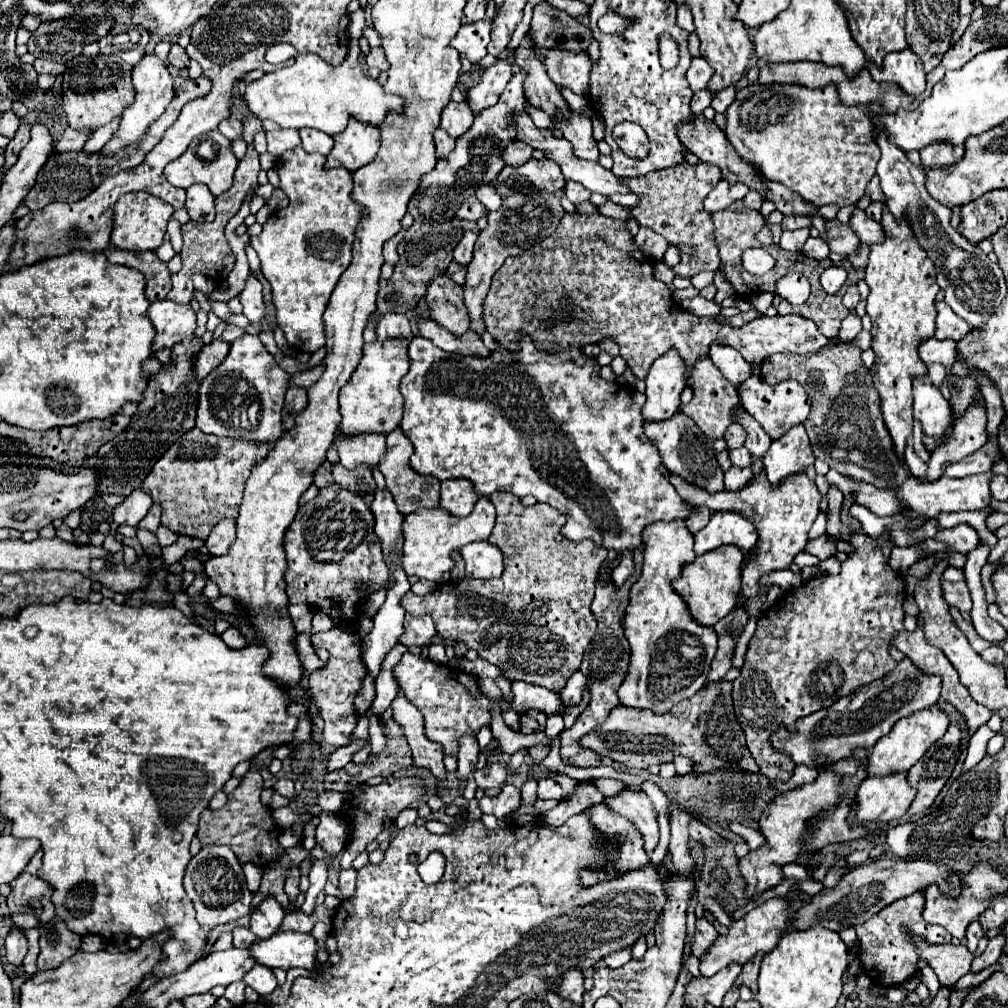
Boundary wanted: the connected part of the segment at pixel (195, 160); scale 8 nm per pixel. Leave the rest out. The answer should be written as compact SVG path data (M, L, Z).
M219 131L209 133L209 135L205 137L205 141L211 141L211 149L213 149L213 159L211 159L211 161L205 161L205 157L199 155L199 145L201 145L201 143L199 143L199 141L193 141L193 143L189 145L189 149L187 149L181 157L173 159L173 161L165 167L165 177L167 177L167 181L169 181L171 185L183 187L183 189L191 187L193 183L205 183L213 195L221 195L221 193L225 193L225 191L231 187L231 183L233 183L233 173L235 173L239 161L237 161L237 157L235 157L233 151L231 151L231 141L229 141L227 137L223 137Z

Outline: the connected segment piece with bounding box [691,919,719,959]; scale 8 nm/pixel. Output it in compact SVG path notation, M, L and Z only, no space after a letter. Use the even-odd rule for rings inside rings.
M699 919L697 921L697 935L695 935L695 939L693 939L693 943L691 943L691 953L699 959L699 957L703 957L703 953L707 953L707 949L711 949L711 945L715 943L715 937L717 937L719 933L715 931L715 927L709 923L709 921L705 921L705 919Z

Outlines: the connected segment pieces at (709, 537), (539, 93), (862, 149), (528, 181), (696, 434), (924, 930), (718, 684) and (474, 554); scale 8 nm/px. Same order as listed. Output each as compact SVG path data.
M715 511L707 527L697 531L693 537L697 555L729 543L737 545L743 551L749 551L757 541L757 529L737 511Z
M525 35L521 45L517 47L515 61L517 61L519 69L529 73L529 77L523 83L527 103L535 105L537 109L545 109L545 113L553 119L553 123L567 121L567 117L571 117L569 115L571 109L569 109L567 101L563 99L559 87L547 77L545 65L535 57L529 35Z
M747 85L737 93L725 117L725 137L733 143L743 161L751 163L767 181L787 185L817 207L829 203L837 203L839 207L857 203L865 195L865 185L875 175L875 165L881 157L871 135L873 127L869 117L859 107L843 105L833 85L823 89L805 89L799 85Z
M529 159L521 167L505 165L495 179L495 189L501 197L507 193L531 193L531 191L547 191L557 193L563 189L563 173L559 165L551 159L537 161Z
M679 411L675 413L675 417L667 421L645 421L645 435L657 445L663 457L663 465L671 473L683 477L687 483L697 485L709 493L717 493L723 489L723 471L717 463L713 439L705 437L705 433L695 425L695 421L691 421L691 417Z
M913 893L911 897L905 897L903 901L895 901L895 905L889 905L883 909L883 913L875 913L871 921L865 921L863 925L857 925L857 937L859 937L859 959L869 975L869 979L875 985L903 985L907 979L915 977L919 973L919 955L915 953L915 941L911 937L923 937L925 941L931 941L933 945L949 943L953 937L939 925L931 925L923 921L923 893Z
M715 681L703 685L695 697L679 701L675 709L665 715L647 713L641 709L615 707L603 729L595 729L583 737L581 745L597 751L603 757L611 757L627 767L645 769L651 765L671 763L675 757L683 755L693 761L695 771L713 771L717 767L741 767L745 771L759 771L755 759L751 757L745 745L745 733L735 719L733 699L731 699L733 681Z
M475 541L461 549L467 577L493 579L503 573L503 553L489 541Z

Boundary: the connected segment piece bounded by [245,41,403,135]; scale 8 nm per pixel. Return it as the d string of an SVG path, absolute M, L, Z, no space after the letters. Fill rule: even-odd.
M351 41L349 53L339 67L325 63L313 53L301 53L295 57L295 63L291 67L265 73L261 79L247 85L245 107L249 115L255 115L261 121L271 119L283 129L313 127L329 135L343 133L349 117L381 125L389 109L403 109L403 99L399 95L385 93L375 79L365 75L359 65L359 53L359 43Z

